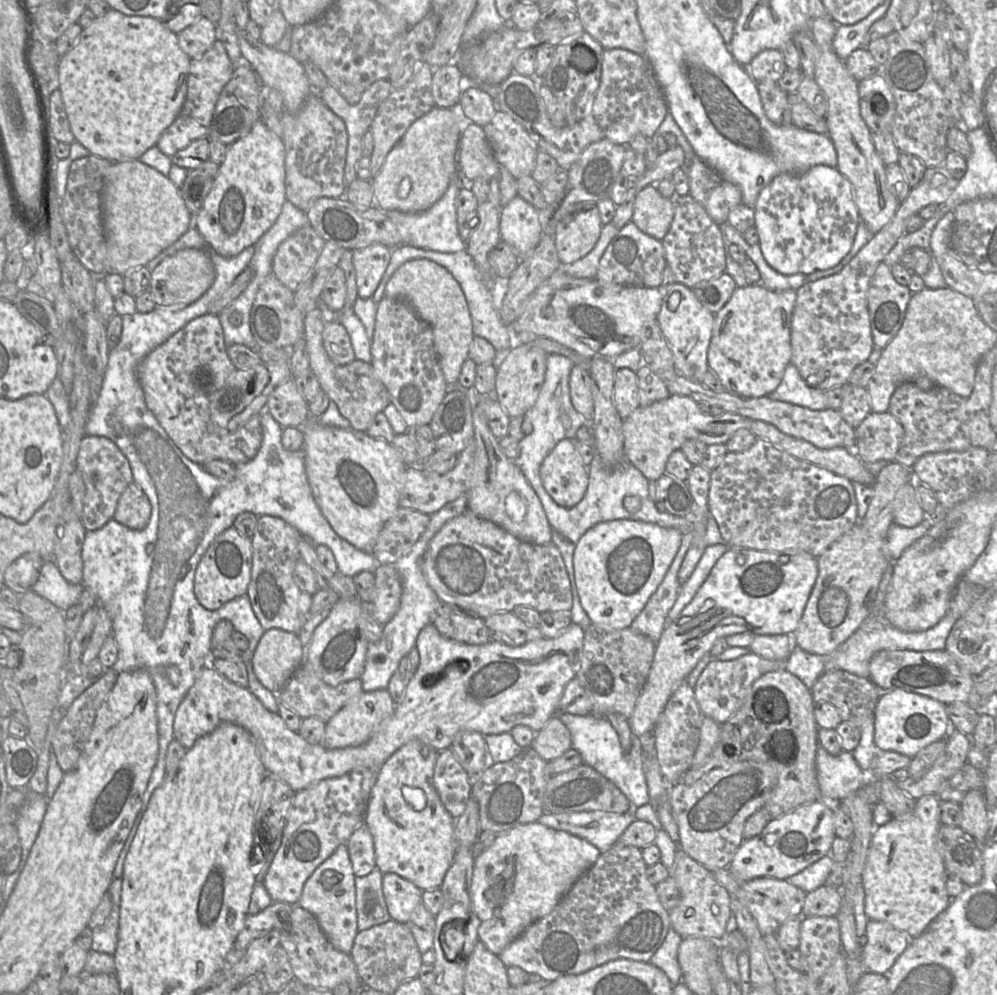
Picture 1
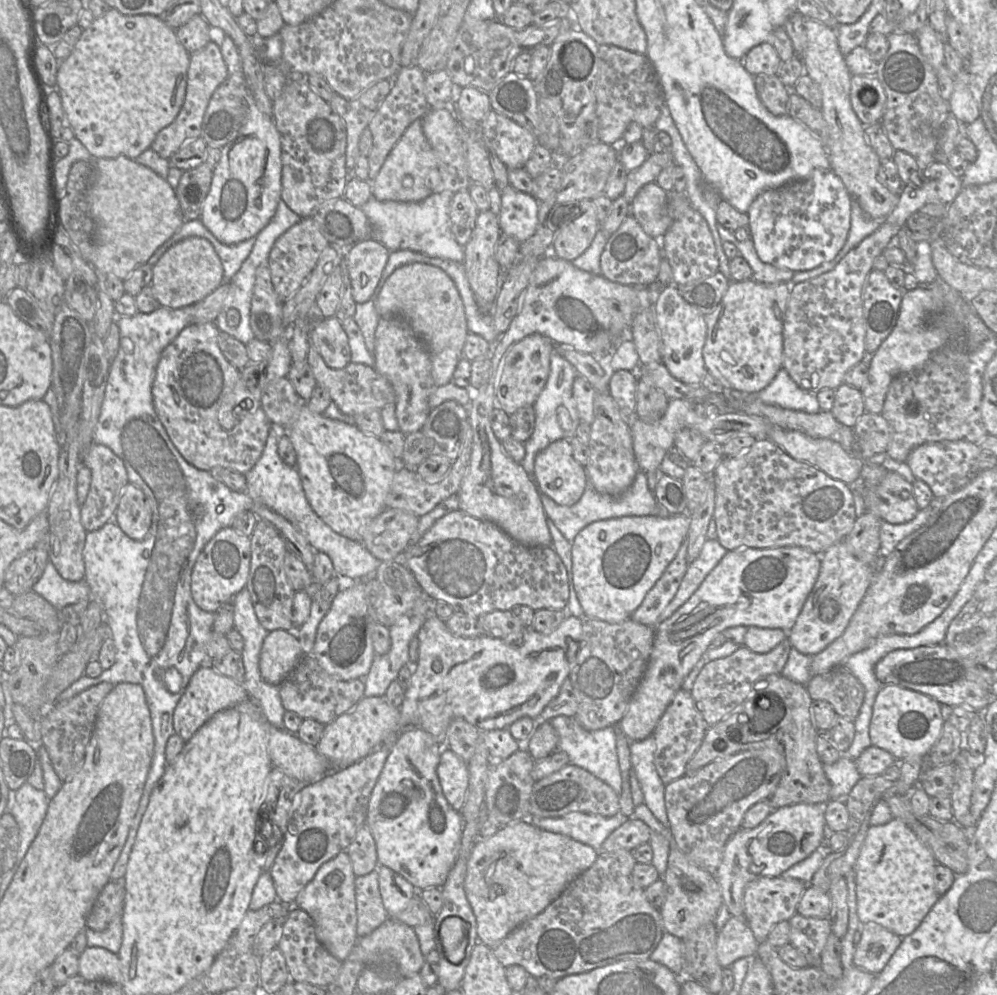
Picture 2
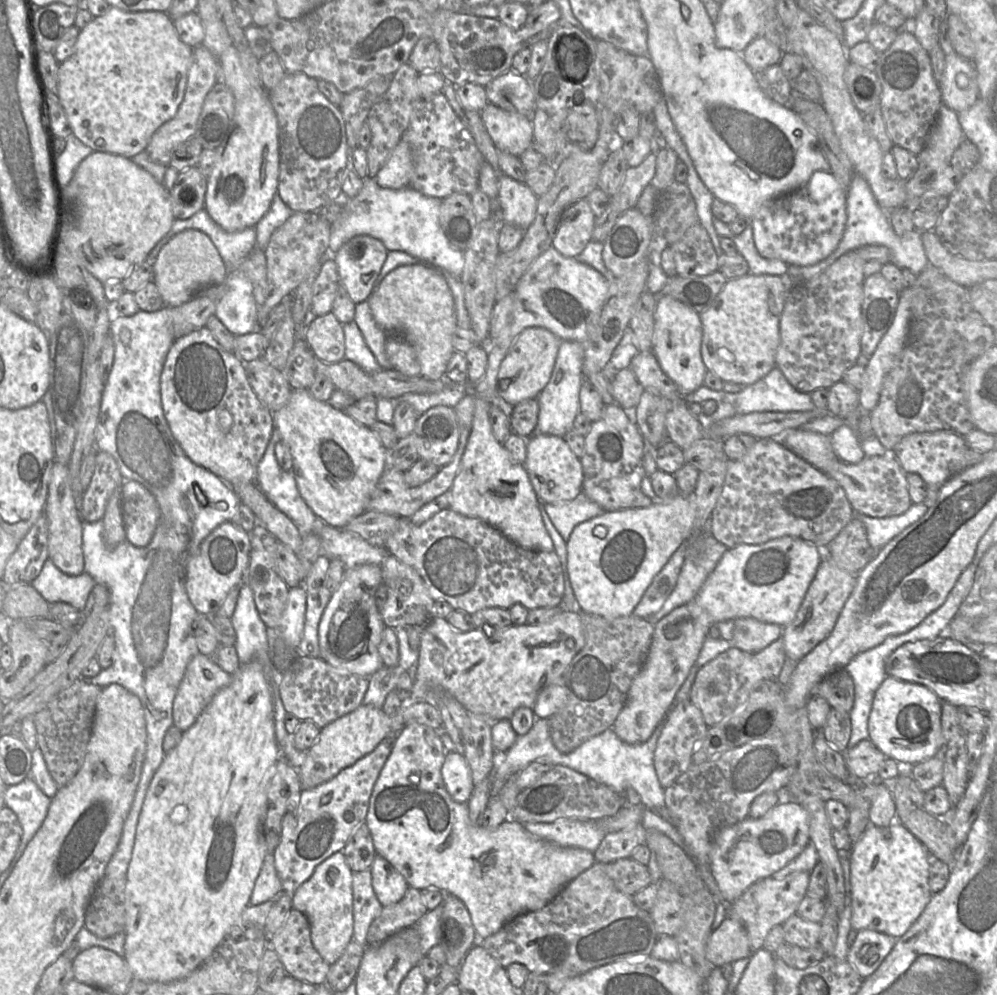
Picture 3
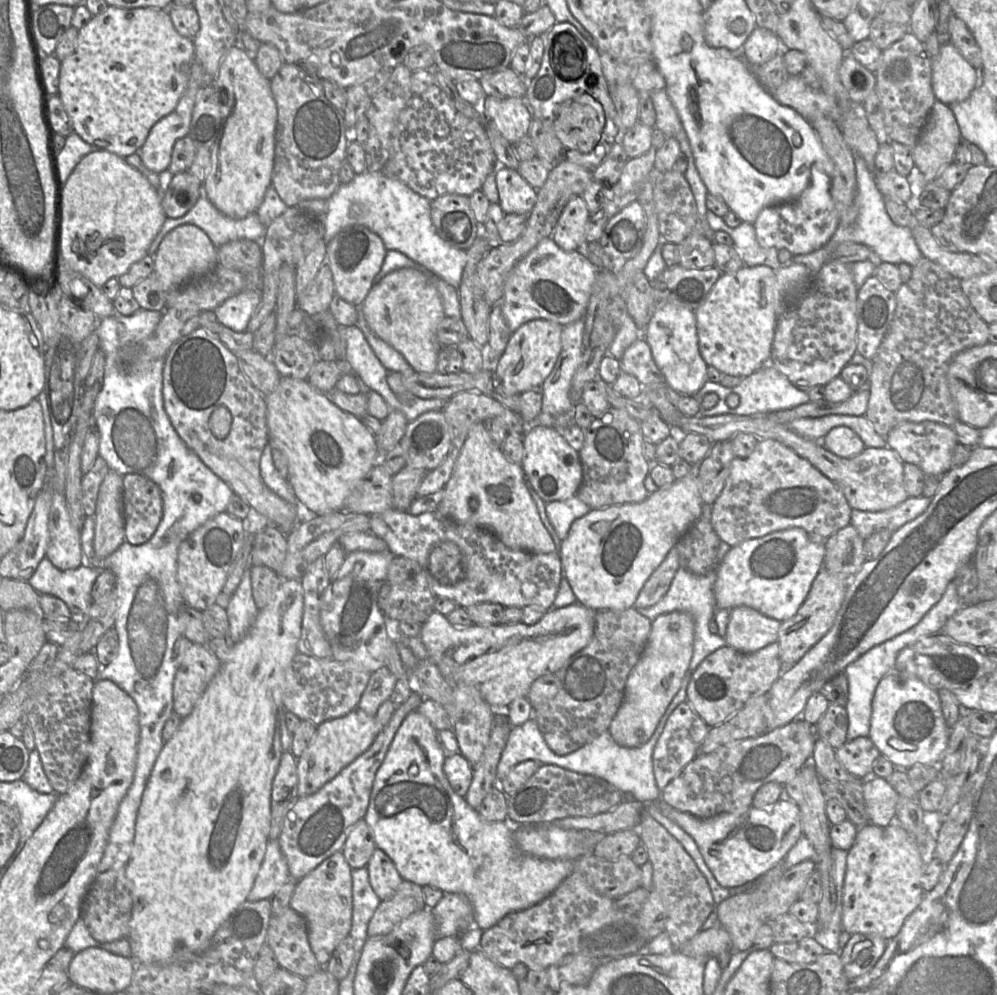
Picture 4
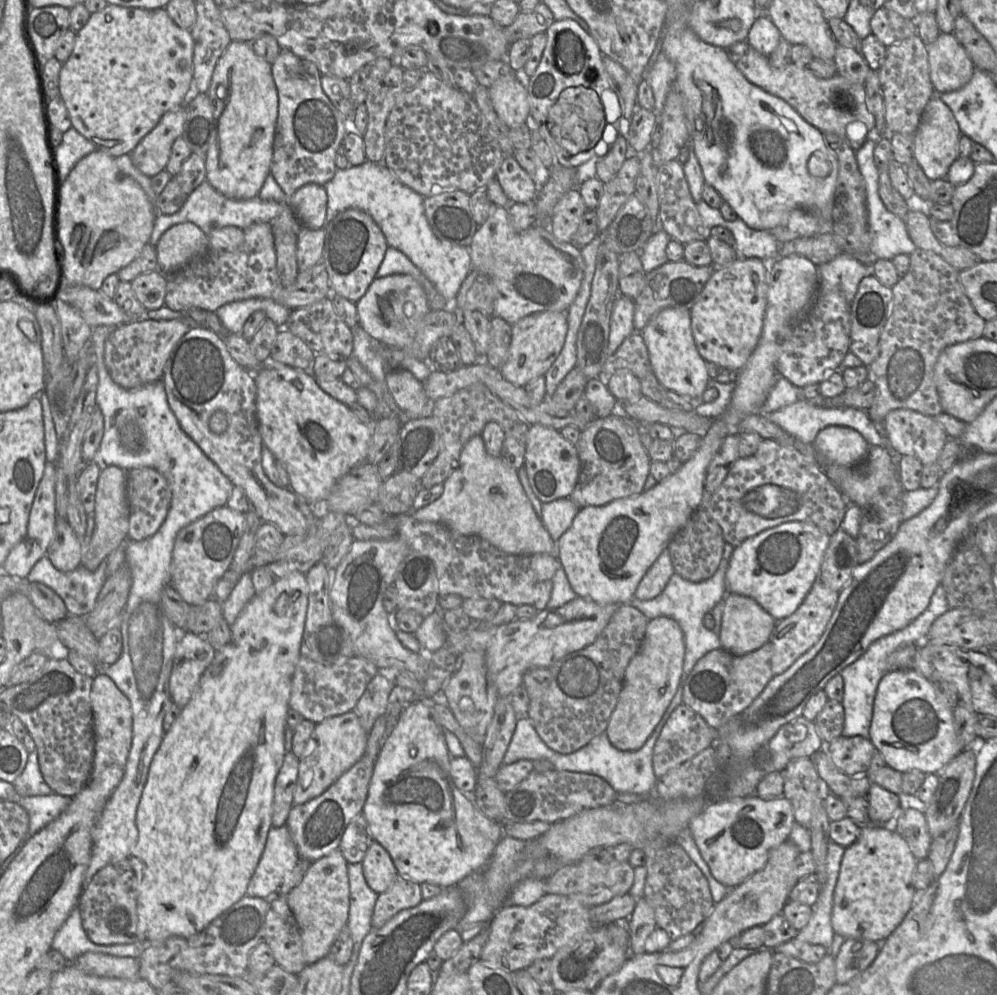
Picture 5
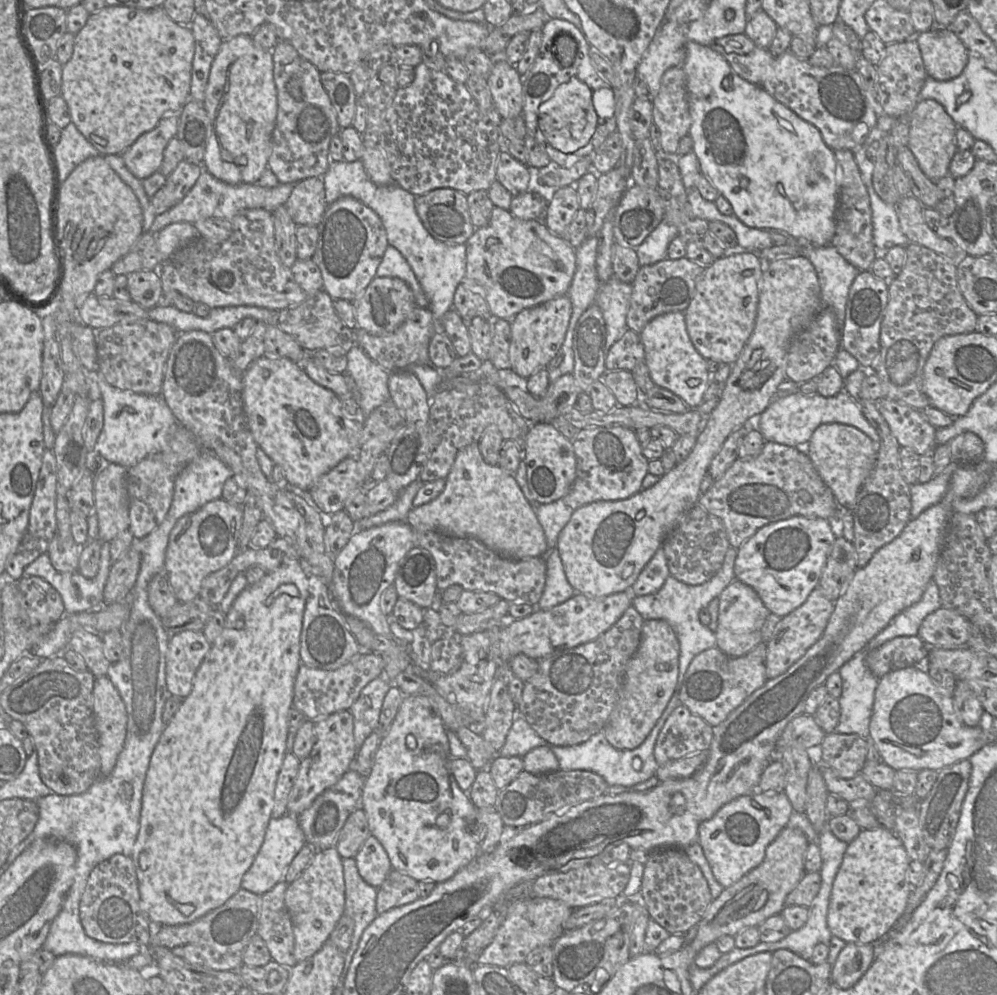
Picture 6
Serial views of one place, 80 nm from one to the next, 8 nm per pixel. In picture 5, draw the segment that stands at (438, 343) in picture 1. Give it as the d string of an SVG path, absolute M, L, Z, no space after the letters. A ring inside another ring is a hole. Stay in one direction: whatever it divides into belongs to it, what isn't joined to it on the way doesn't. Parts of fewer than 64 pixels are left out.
M393 274L375 278L365 294L355 303L358 324L372 337L383 344L410 354L417 327L430 311L426 293L412 276Z

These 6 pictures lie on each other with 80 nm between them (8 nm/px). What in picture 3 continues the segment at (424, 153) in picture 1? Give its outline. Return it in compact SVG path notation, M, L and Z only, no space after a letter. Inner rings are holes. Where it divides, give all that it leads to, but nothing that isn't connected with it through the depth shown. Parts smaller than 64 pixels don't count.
M400 140L374 179L382 188L401 189L410 187L413 173L412 149L407 141Z

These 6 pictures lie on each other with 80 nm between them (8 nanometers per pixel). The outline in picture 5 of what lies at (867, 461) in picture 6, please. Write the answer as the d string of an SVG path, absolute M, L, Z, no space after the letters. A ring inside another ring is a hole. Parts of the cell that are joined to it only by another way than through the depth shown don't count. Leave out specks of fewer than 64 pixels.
M828 426L817 434L813 446L823 465L838 464L856 467L864 464L870 445L855 429L848 426Z

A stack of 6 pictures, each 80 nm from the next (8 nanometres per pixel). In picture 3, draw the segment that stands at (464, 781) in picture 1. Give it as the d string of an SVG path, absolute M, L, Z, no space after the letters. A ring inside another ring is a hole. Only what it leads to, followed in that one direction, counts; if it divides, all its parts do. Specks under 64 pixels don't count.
M456 751L446 752L441 775L452 799L458 803L466 804L474 785L470 767L464 755Z

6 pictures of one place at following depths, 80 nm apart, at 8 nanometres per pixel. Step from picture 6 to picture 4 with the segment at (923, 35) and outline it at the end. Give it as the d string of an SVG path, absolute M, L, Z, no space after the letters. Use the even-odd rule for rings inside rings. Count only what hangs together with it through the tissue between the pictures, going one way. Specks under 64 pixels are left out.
M951 43L941 45L938 55L931 60L932 89L937 100L952 104L966 100L972 91L981 85L980 72L974 68Z

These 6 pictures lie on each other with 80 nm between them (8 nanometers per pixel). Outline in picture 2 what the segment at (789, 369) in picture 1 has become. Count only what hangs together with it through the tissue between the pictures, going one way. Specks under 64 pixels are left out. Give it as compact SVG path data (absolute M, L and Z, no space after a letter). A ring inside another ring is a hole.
M782 367L772 382L757 392L757 397L767 404L807 413L819 412L820 406L814 392L802 390Z

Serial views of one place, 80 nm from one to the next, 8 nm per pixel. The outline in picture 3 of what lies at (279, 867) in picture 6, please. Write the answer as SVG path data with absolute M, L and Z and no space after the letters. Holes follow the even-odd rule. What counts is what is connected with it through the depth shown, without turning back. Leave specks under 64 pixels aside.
M274 853L265 855L263 865L250 896L250 905L259 905L274 900L282 892L282 882L276 872Z

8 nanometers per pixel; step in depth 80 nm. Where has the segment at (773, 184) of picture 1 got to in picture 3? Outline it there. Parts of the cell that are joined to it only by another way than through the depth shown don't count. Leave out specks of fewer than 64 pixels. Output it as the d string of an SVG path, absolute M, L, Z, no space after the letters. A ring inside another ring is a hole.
M817 170L803 187L762 204L750 224L758 253L767 259L778 259L788 265L808 266L828 257L839 245L846 221L847 189L844 189L830 171Z

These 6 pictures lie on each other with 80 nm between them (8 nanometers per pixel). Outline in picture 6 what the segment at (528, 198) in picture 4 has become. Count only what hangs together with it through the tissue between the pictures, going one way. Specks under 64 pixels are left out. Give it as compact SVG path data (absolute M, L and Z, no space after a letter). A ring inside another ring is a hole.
M508 151L499 154L496 169L498 180L514 197L528 190L530 182L529 167L516 160Z

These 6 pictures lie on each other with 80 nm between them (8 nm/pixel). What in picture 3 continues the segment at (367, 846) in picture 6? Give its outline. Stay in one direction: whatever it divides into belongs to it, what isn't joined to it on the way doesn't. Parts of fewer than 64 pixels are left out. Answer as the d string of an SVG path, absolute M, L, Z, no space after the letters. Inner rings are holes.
M376 855L370 867L372 886L383 907L400 901L409 885L400 872L380 855Z

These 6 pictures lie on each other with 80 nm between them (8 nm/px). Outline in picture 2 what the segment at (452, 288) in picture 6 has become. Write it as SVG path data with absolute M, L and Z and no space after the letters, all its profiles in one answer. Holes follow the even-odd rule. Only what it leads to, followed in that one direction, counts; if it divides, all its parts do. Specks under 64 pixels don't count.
M451 191L432 193L420 202L379 201L372 195L372 197L361 206L361 209L371 223L371 239L382 243L389 251L412 250L431 257L464 262L464 247L457 243L451 230L450 205L453 195L454 193Z

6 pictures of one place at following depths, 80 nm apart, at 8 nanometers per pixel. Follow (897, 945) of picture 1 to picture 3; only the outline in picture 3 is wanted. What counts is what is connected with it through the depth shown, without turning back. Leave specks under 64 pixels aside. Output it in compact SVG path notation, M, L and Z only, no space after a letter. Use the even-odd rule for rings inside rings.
M874 930L858 931L846 961L864 979L875 972L896 943L896 938Z

